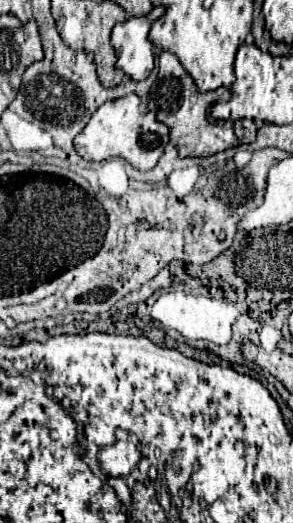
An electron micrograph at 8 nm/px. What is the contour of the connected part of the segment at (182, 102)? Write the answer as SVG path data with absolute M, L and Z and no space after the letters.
M162 51L158 57L158 77L152 83L148 107L156 113L156 119L170 129L170 141L176 145L182 157L208 157L218 151L226 151L230 147L236 147L240 141L234 133L232 121L225 121L222 125L212 123L208 119L210 107L218 101L218 93L198 93L192 77L188 71L180 65L180 61L168 53Z

